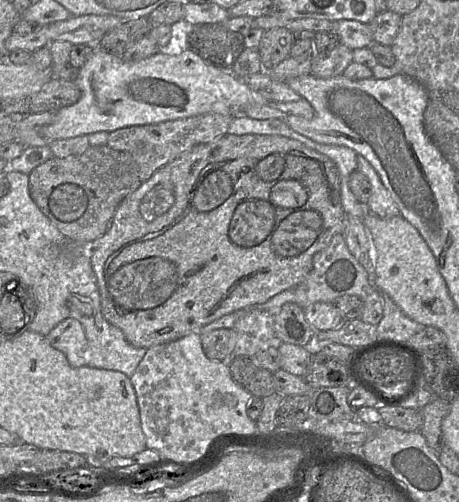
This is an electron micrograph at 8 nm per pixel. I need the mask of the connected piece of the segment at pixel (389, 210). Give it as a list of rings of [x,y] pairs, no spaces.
[[[359,154],[357,155],[357,164],[357,170],[366,176],[371,185],[371,195],[366,205],[366,211],[383,219],[399,216],[398,206],[371,164]]]

